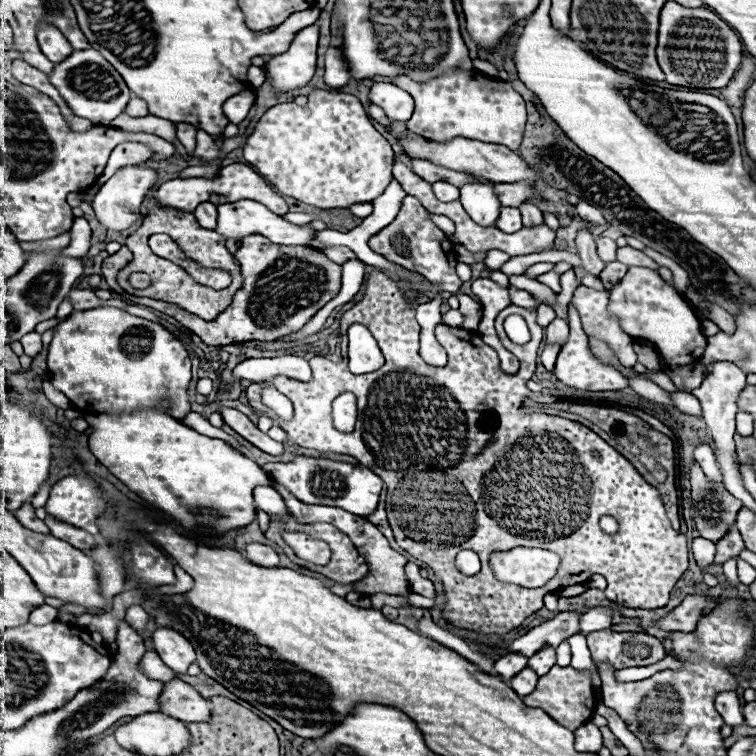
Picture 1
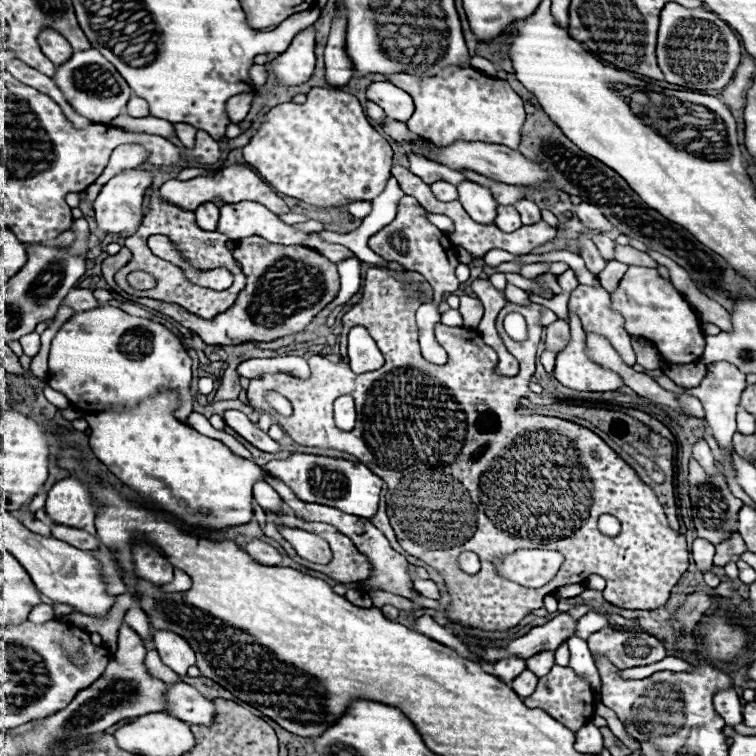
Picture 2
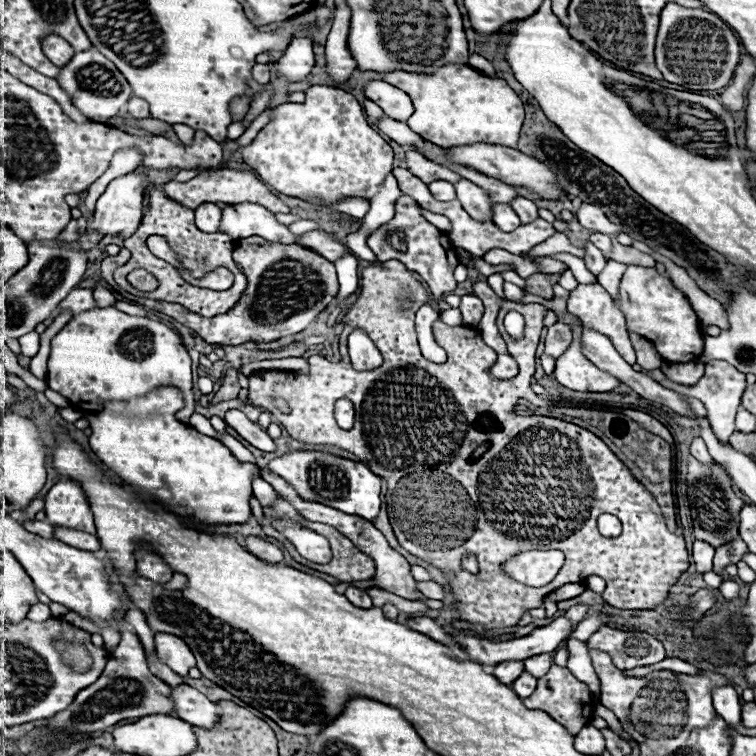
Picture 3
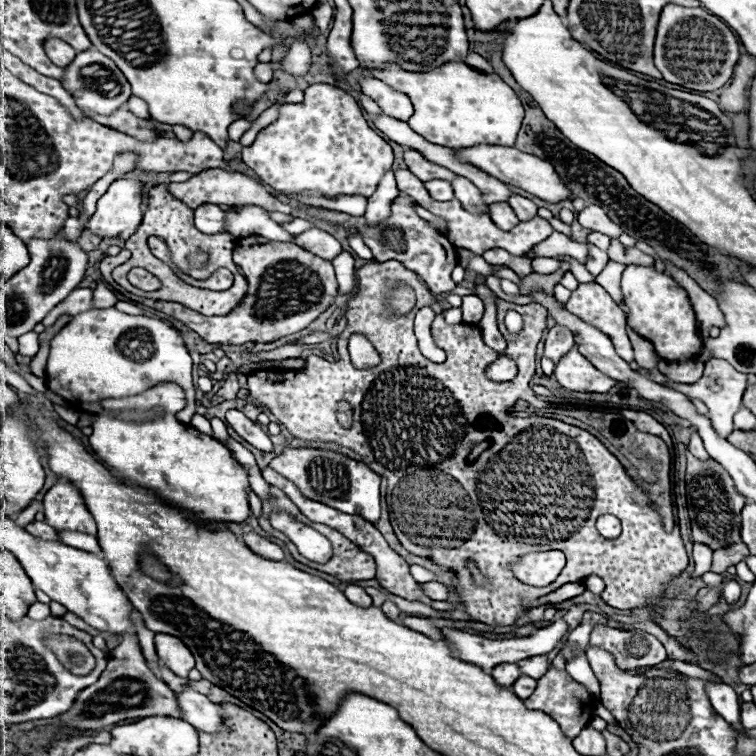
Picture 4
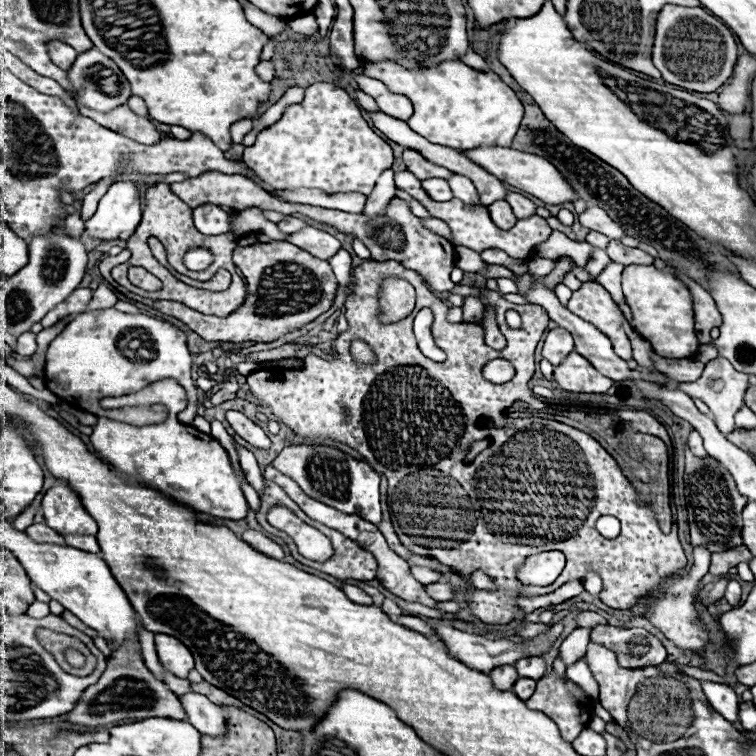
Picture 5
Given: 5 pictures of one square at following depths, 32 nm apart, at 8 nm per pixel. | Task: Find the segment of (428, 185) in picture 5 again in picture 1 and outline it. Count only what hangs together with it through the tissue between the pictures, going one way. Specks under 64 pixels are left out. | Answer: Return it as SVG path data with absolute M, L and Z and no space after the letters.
M444 181L432 184L436 198L442 202L452 202L459 199L460 192L456 186Z

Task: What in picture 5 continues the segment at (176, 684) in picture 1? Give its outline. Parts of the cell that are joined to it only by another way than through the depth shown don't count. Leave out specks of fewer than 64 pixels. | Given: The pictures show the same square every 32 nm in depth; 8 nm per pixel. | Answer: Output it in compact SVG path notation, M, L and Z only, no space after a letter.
M190 690L180 696L180 704L186 712L186 720L202 734L218 736L220 732L224 732L224 708L212 704L206 696Z

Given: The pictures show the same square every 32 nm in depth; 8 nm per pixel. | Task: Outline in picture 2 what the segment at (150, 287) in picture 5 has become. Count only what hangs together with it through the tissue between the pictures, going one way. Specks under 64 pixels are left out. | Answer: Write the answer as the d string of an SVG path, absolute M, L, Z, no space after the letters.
M132 272L130 276L128 276L128 282L136 288L136 290L148 290L148 288L152 288L154 286L154 278L150 276L150 274L146 274L146 272Z

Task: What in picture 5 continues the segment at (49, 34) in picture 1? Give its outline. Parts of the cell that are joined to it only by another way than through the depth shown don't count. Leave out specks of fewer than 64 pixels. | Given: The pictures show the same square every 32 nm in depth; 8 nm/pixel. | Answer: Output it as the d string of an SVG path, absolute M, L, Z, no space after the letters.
M50 40L50 42L46 44L46 48L48 48L50 60L52 60L56 66L64 68L64 70L68 70L68 68L72 66L72 60L76 60L76 54L78 54L72 46L68 46L68 44L60 42L60 40Z

